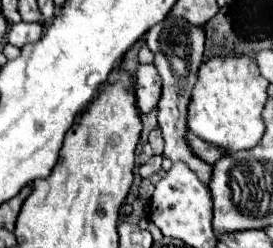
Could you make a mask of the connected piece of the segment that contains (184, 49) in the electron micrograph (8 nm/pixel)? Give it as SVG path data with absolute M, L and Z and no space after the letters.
M166 16L162 22L152 26L146 34L146 44L154 52L154 66L158 74L162 76L162 98L158 102L158 126L164 134L164 156L168 156L172 162L186 162L202 182L210 182L212 176L212 166L202 162L200 158L194 158L186 146L184 134L188 130L186 126L186 108L190 102L192 88L198 78L198 68L202 64L202 54L204 54L204 30L202 26L194 26L184 18L176 16Z

